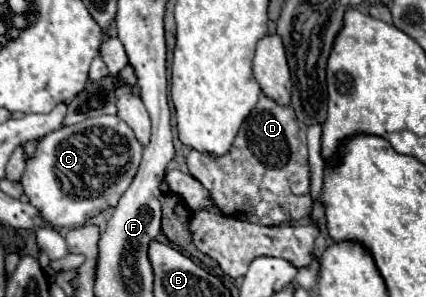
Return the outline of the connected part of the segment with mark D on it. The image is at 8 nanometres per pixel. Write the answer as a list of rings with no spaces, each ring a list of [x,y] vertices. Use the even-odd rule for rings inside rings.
[[[260,95],[228,155],[210,157],[192,149],[186,163],[190,175],[208,189],[210,201],[222,215],[262,227],[294,223],[312,215],[306,125],[296,119],[292,105],[284,107]]]

